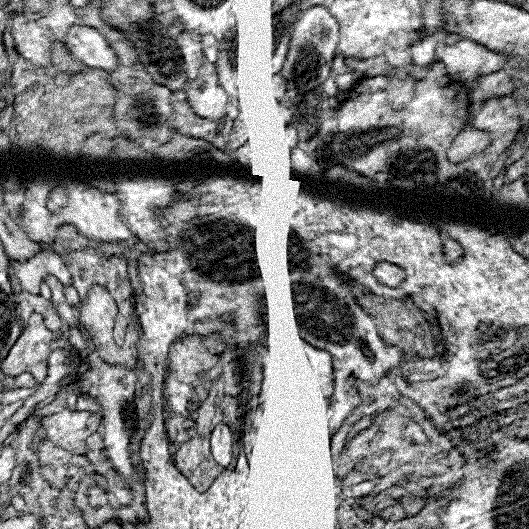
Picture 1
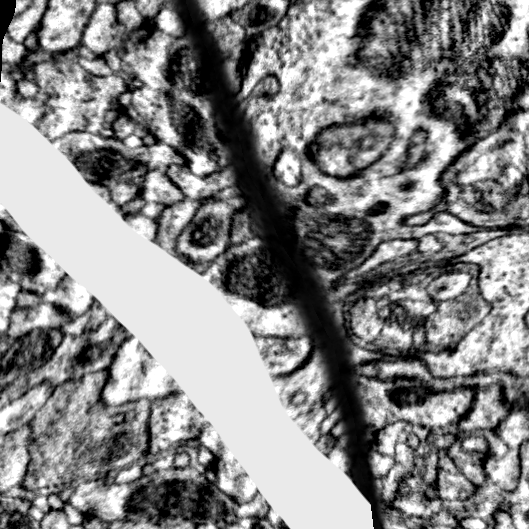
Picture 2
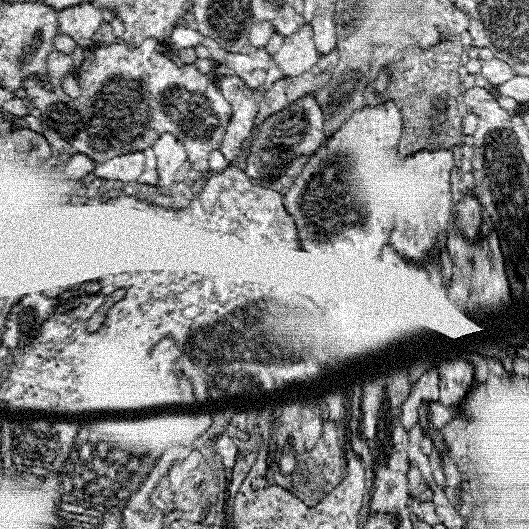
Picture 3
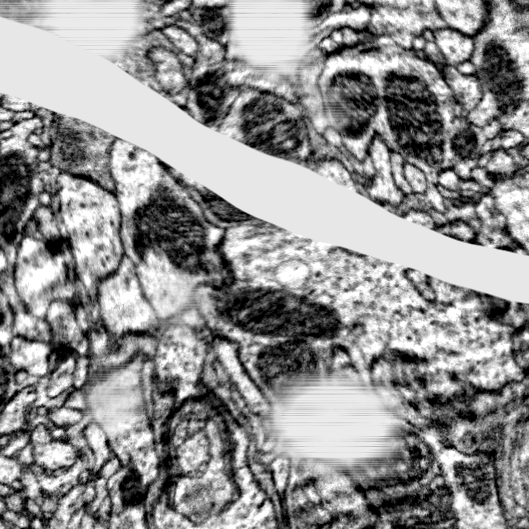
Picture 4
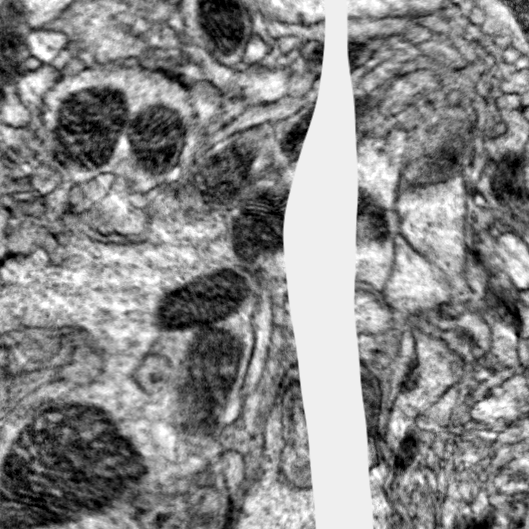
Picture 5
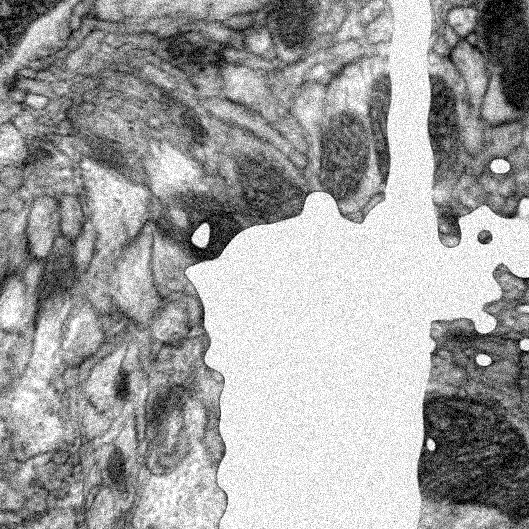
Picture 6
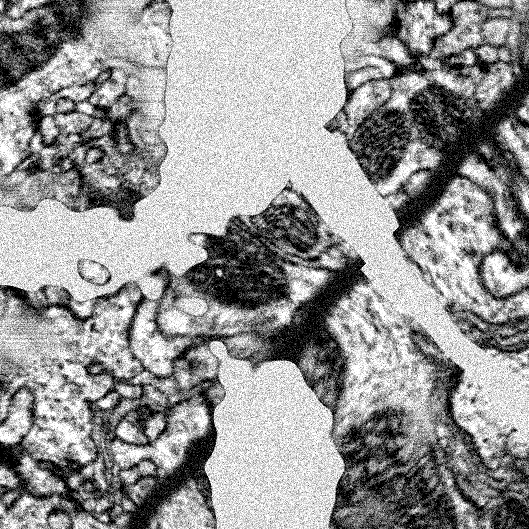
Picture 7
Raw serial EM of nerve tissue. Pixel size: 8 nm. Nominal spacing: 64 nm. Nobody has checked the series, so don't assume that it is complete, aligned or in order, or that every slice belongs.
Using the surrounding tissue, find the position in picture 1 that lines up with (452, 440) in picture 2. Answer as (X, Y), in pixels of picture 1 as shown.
(95, 471)

